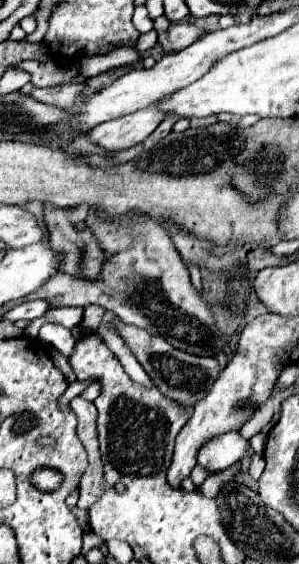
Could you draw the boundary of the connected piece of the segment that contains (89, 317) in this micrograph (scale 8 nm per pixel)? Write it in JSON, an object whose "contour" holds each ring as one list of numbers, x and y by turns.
{"contour":[[87,305,87,307,83,307,84,314,83,314,83,321,81,323,81,327,85,329,81,329,84,333,96,333,97,327,101,322,105,310,96,305]]}

